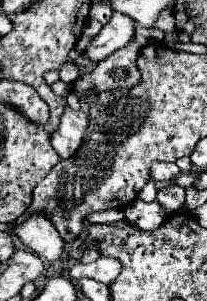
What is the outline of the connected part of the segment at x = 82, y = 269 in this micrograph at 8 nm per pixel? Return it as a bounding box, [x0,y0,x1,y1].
[71,257,121,283]

